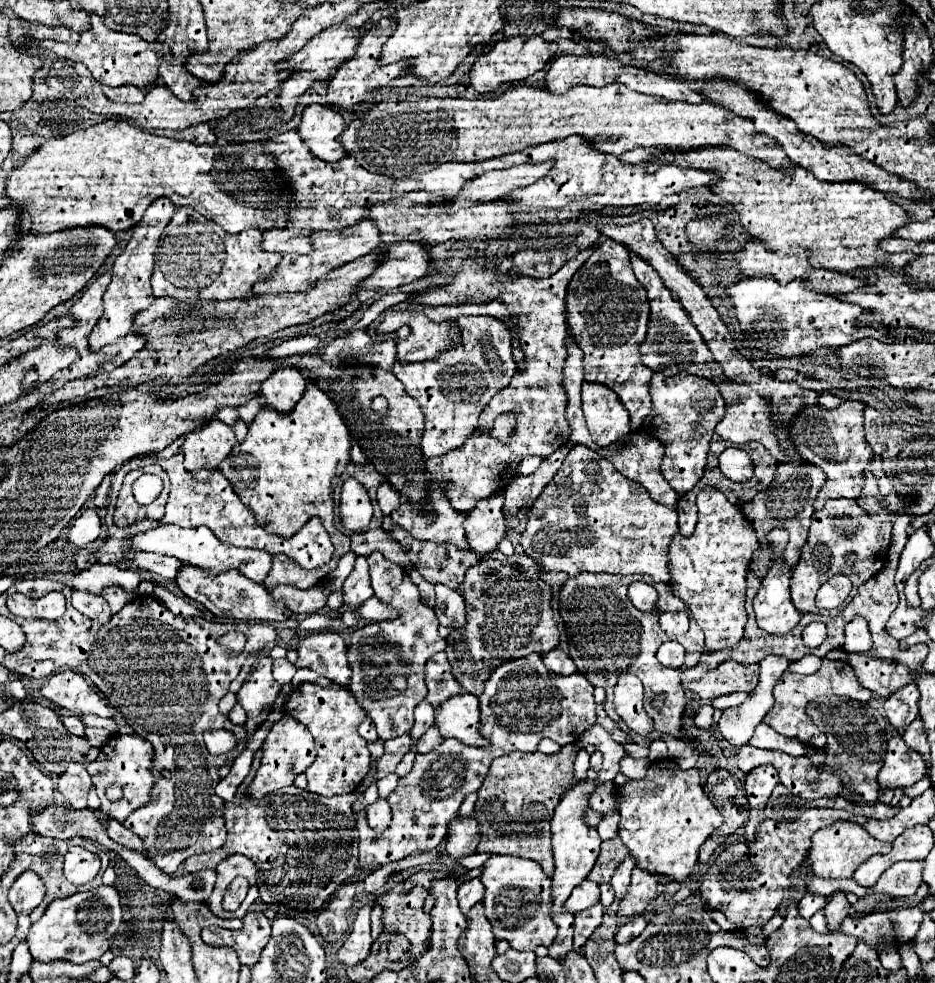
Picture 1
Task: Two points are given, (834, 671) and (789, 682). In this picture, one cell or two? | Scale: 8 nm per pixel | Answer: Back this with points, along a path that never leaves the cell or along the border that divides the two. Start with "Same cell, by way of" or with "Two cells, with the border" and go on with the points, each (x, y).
Same cell, by way of (791, 684)

